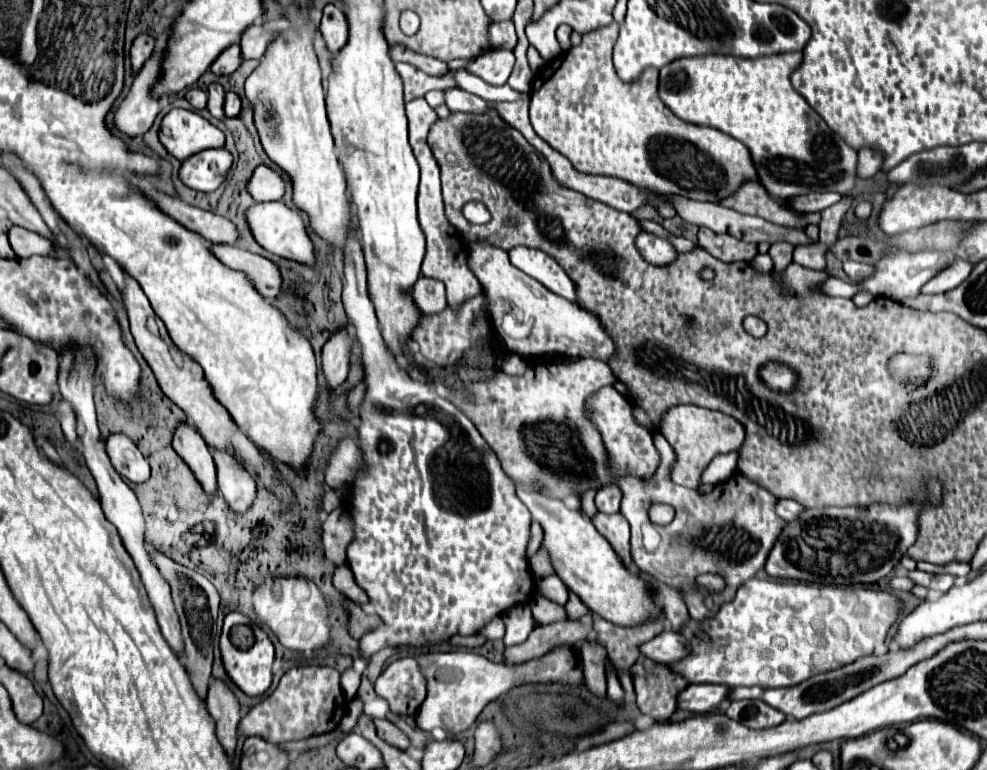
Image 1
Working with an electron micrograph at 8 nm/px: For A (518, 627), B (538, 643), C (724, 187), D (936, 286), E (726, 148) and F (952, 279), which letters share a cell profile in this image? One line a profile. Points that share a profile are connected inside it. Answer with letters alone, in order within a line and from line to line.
A
B
C E
D F

